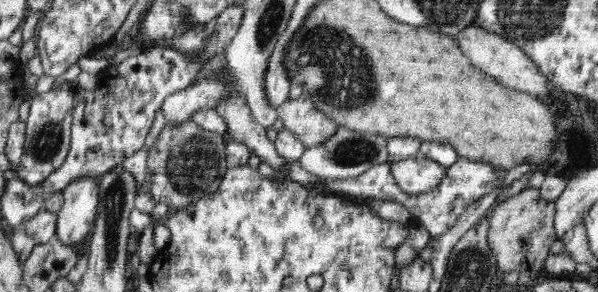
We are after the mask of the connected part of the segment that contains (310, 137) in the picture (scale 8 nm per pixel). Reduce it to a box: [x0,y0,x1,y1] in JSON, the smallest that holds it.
[277,92,339,147]

